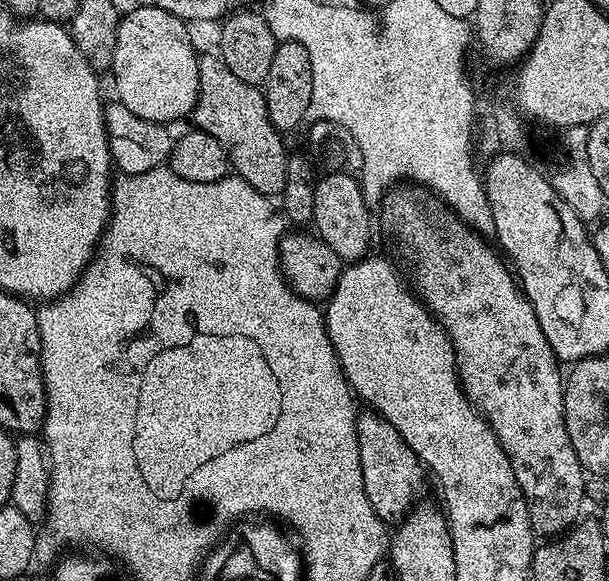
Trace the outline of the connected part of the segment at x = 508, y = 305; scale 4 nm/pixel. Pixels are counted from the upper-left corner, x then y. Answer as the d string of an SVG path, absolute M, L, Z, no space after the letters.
M395 185L380 203L382 226L387 236L394 241L399 256L410 265L408 278L414 293L421 298L426 309L444 327L446 335L454 343L454 362L458 365L462 391L486 419L498 437L498 443L510 458L516 484L526 497L530 526L535 535L561 535L579 521L578 513L582 510L582 497L586 494L588 478L580 460L576 460L572 440L568 440L562 399L564 374L558 371L558 358L544 336L544 328L540 328L540 320L532 304L523 294L517 277L504 261L503 255L491 243L490 247L483 235L470 229L453 212L445 212L439 216L438 222L433 222L425 196L417 185Z

